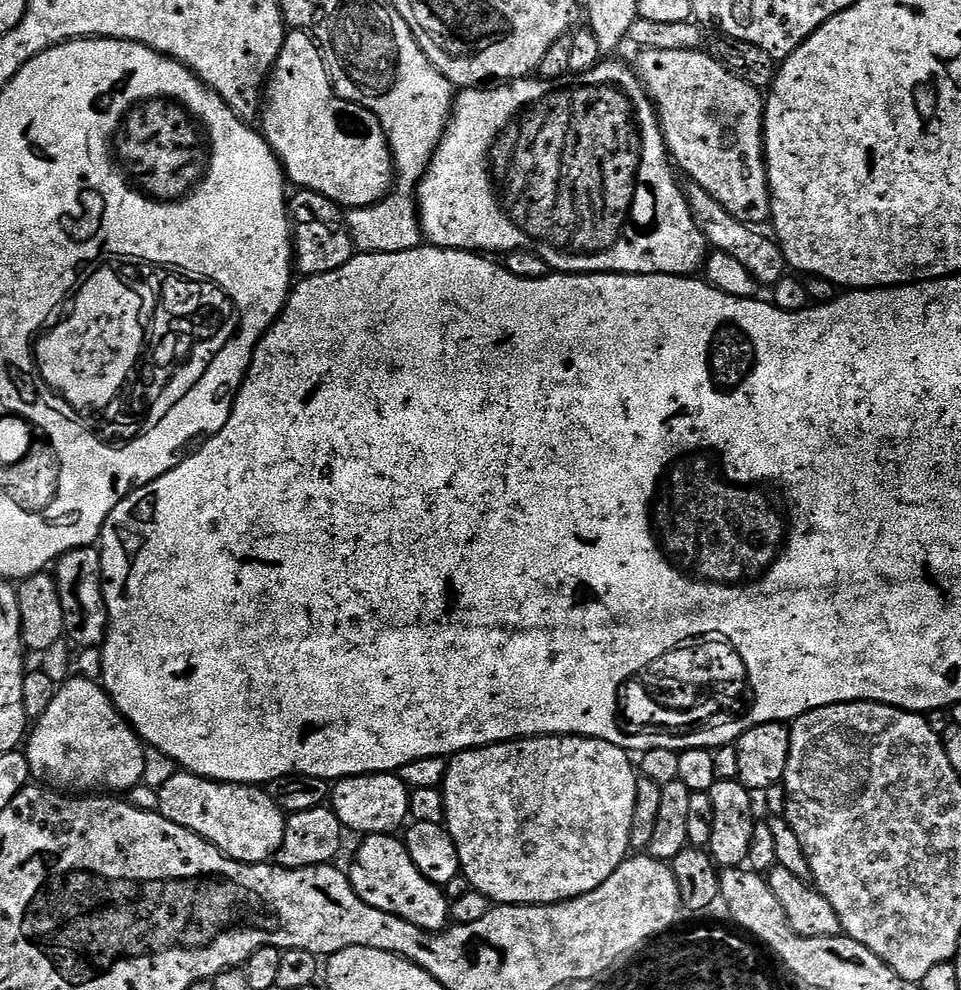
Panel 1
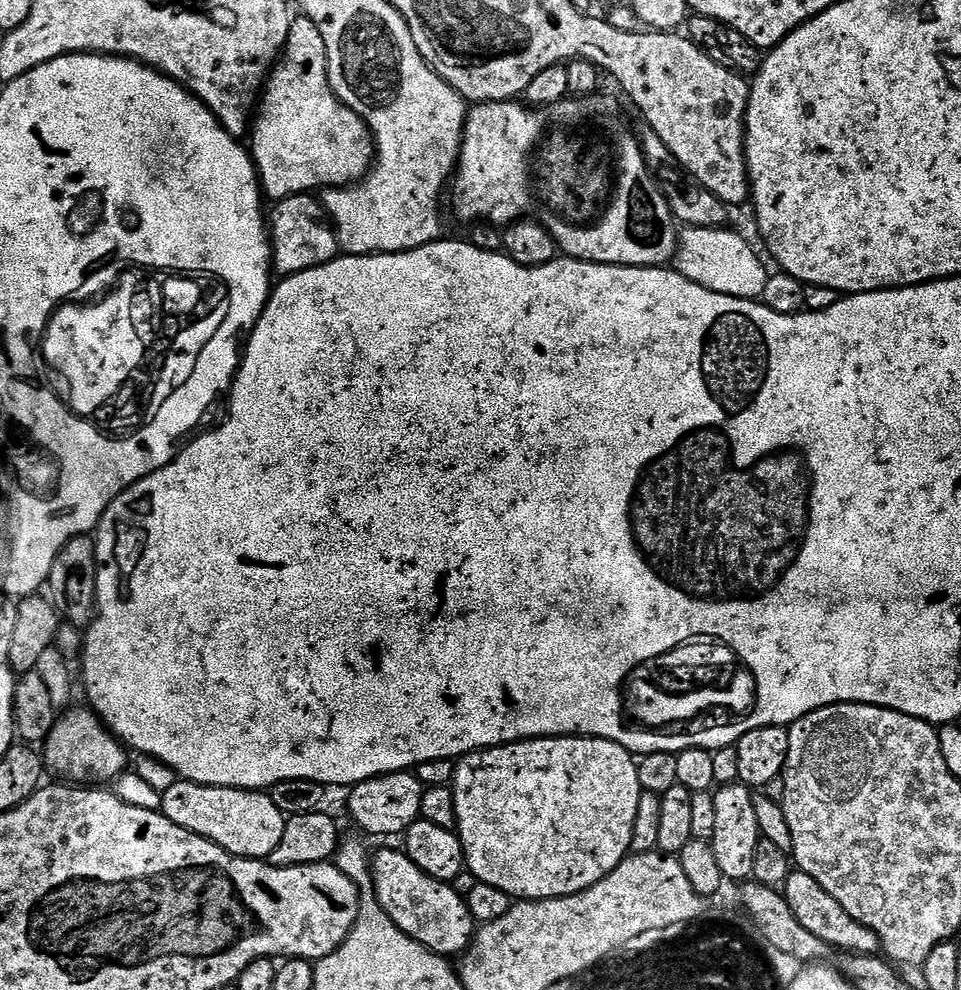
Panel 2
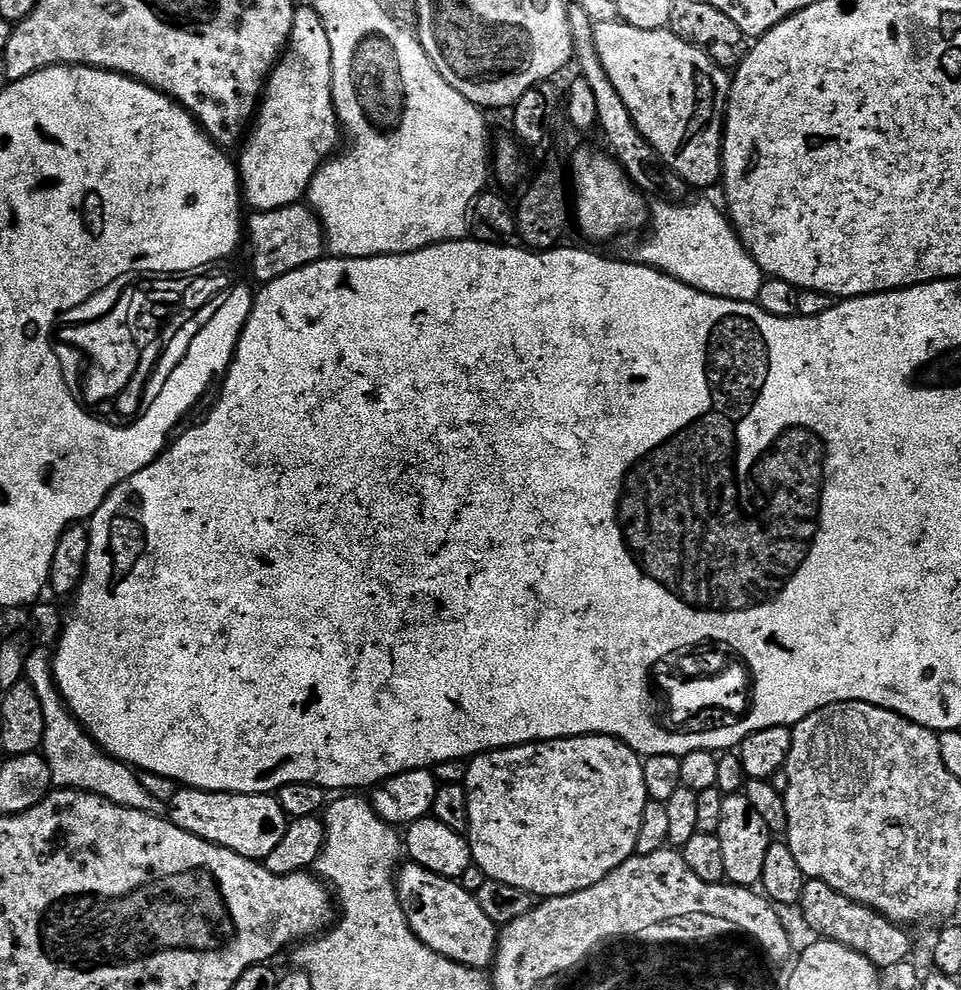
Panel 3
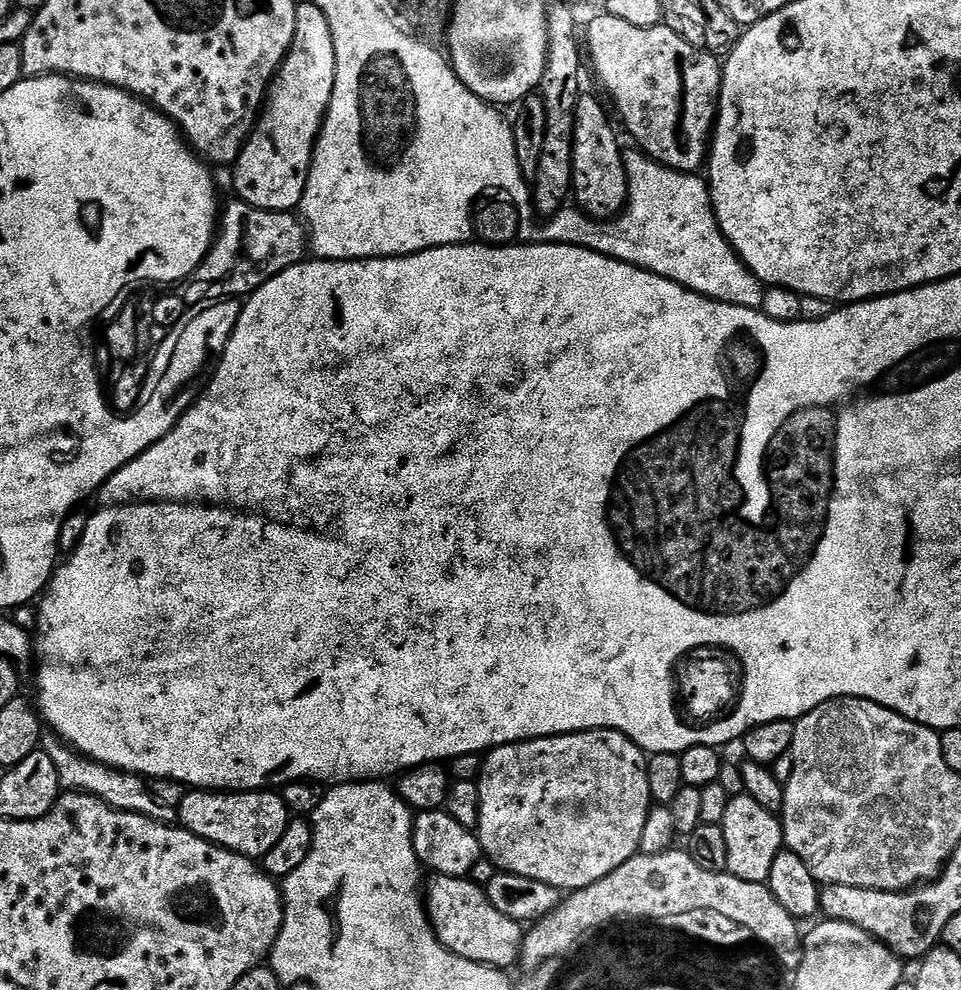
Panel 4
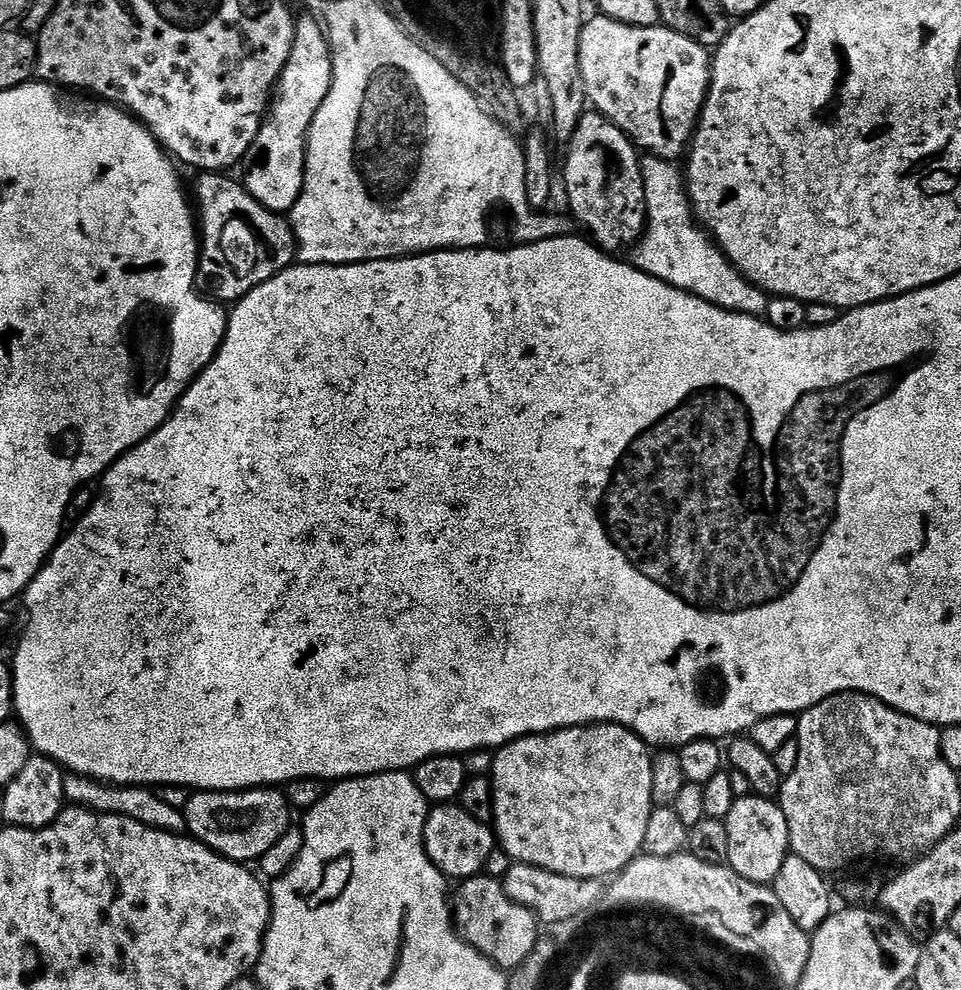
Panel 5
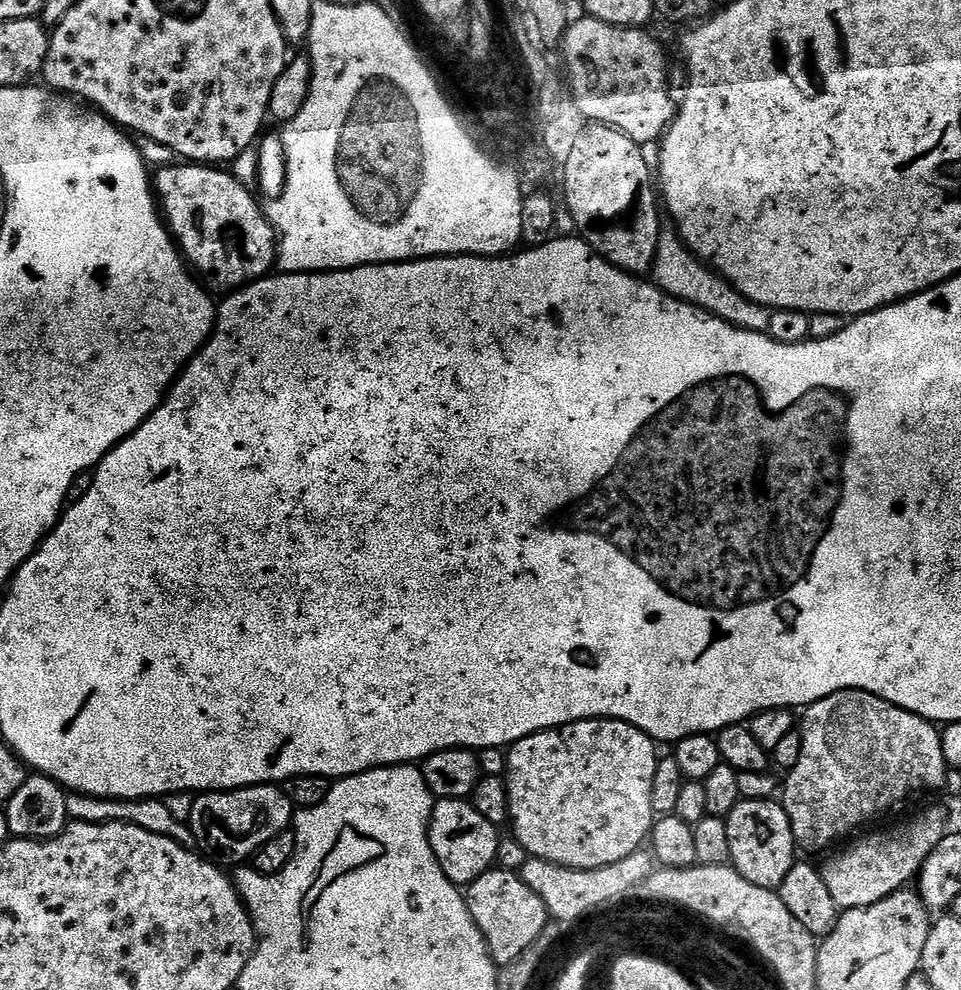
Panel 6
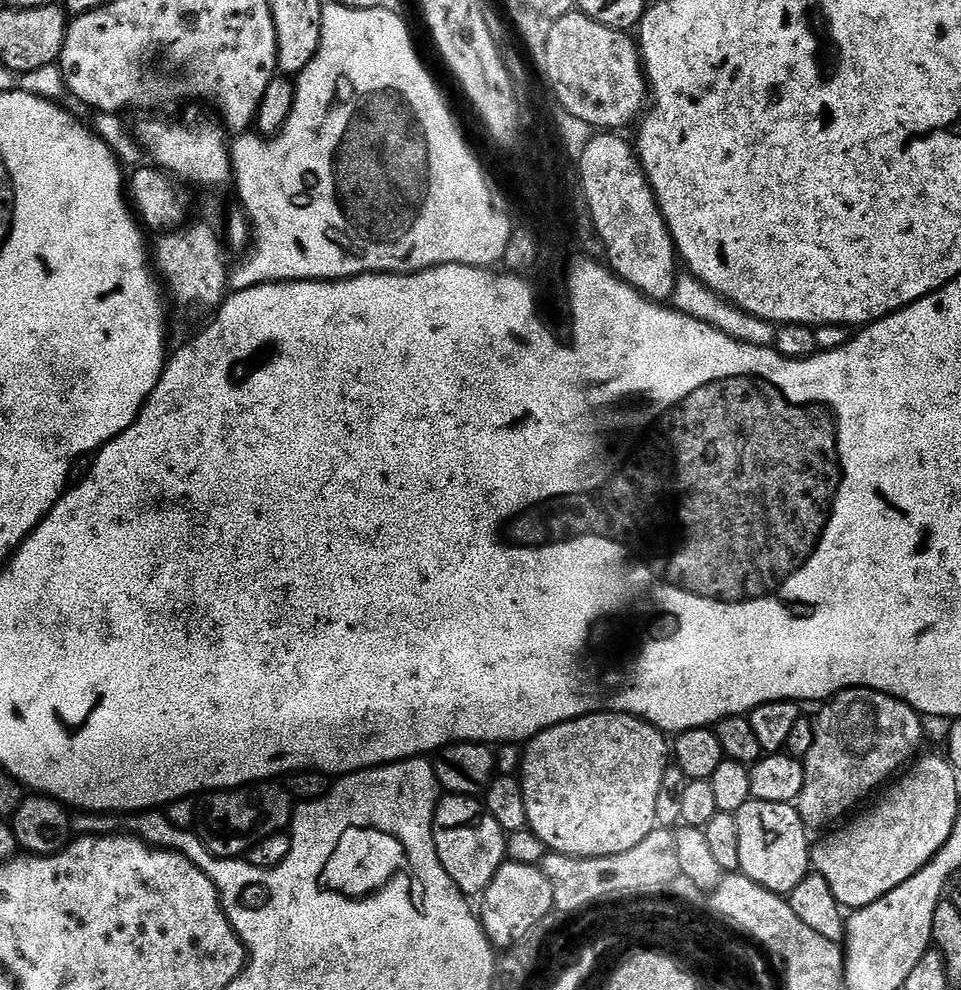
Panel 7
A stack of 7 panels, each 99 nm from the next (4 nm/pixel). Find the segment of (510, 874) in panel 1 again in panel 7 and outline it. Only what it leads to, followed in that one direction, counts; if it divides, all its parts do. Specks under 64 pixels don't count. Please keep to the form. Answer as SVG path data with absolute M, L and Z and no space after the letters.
M592 712L589 716L579 716L553 728L542 730L523 745L522 751L524 760L520 764L518 775L522 794L526 797L527 827L534 834L538 834L538 838L542 838L549 852L557 852L572 858L602 858L610 854L623 854L633 846L638 846L638 842L642 842L642 838L646 838L646 834L650 834L658 826L654 806L658 799L658 790L662 786L662 774L670 767L670 740L652 724L644 723L637 716L627 716L625 712Z

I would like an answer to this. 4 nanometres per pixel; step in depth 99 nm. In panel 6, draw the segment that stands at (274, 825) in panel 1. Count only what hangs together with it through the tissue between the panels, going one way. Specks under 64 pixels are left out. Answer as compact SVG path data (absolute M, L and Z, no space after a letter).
M275 783L271 784L255 784L249 788L232 788L229 792L206 792L195 797L193 802L193 810L190 811L190 816L187 820L187 826L190 831L194 834L196 839L196 848L199 849L205 857L211 858L216 862L224 862L220 860L240 860L236 862L244 862L249 858L256 855L259 848L266 842L270 842L270 838L274 838L278 834L289 831L290 825L294 820L294 809L290 798L285 794L283 787L277 786Z

